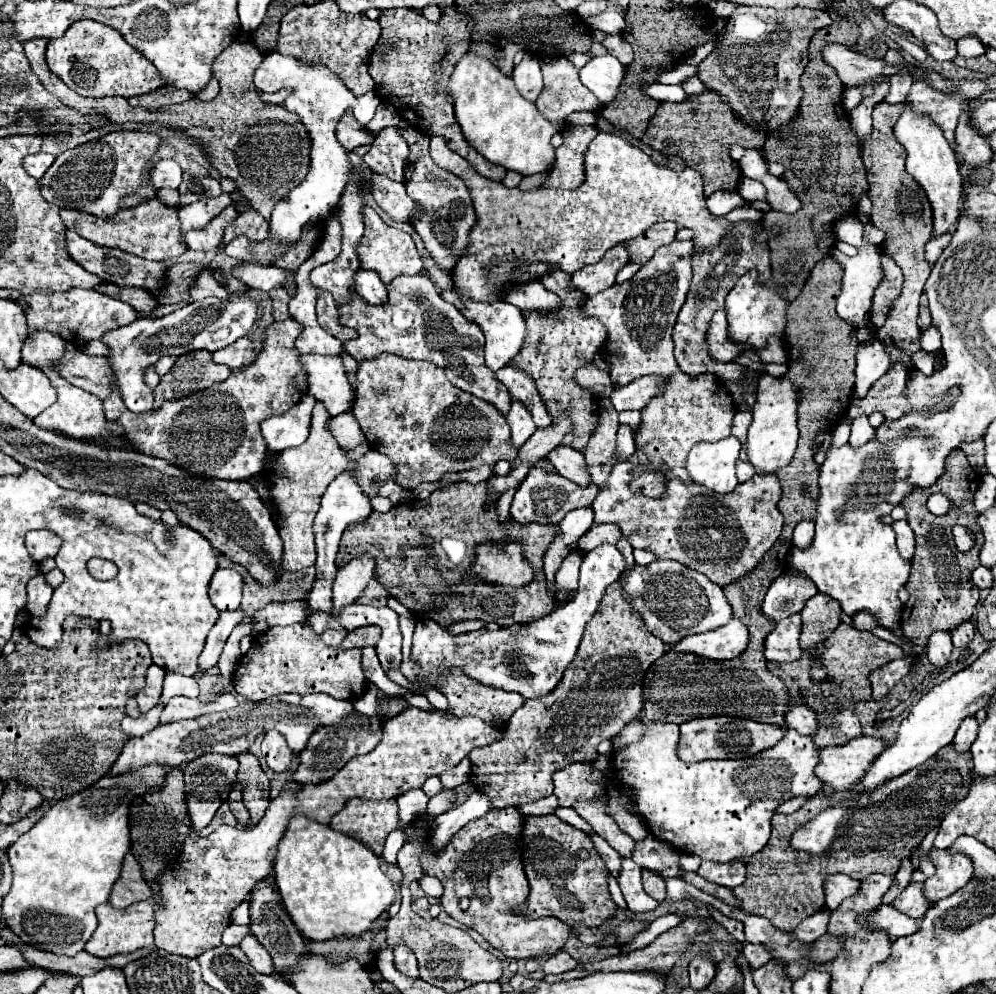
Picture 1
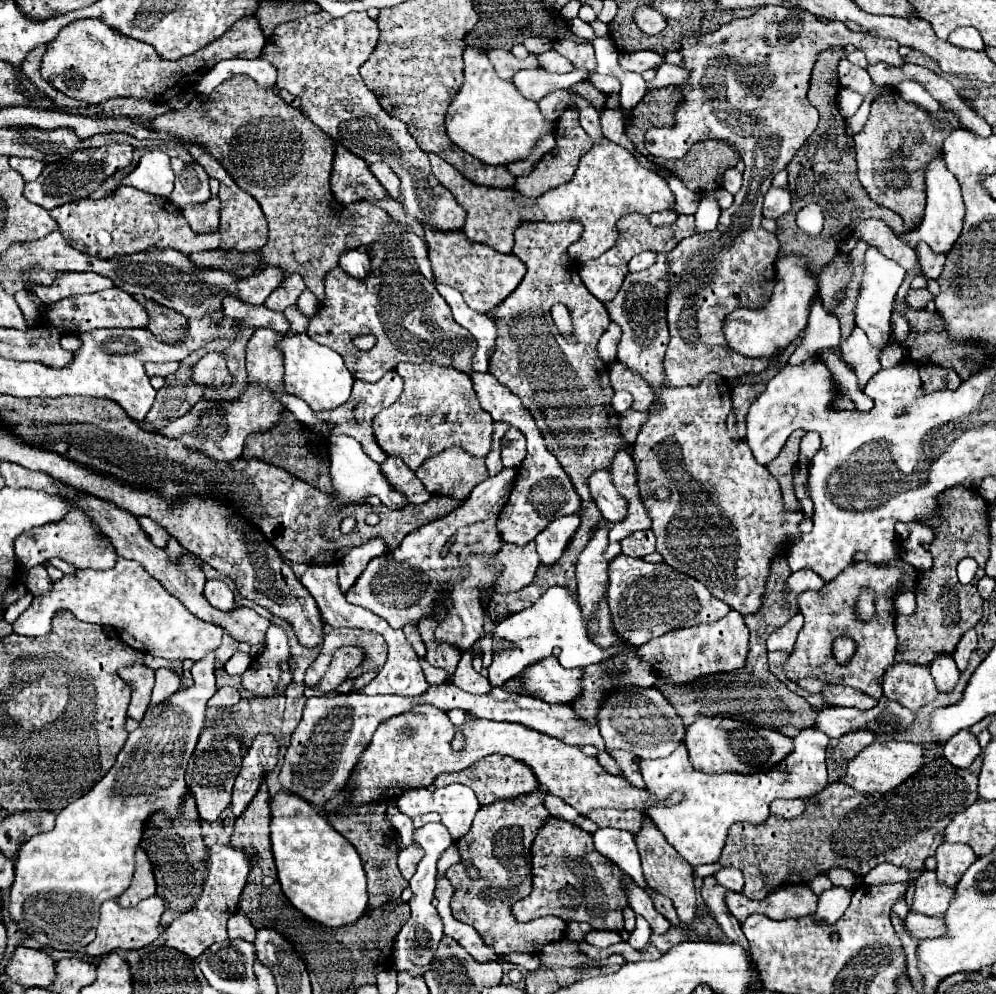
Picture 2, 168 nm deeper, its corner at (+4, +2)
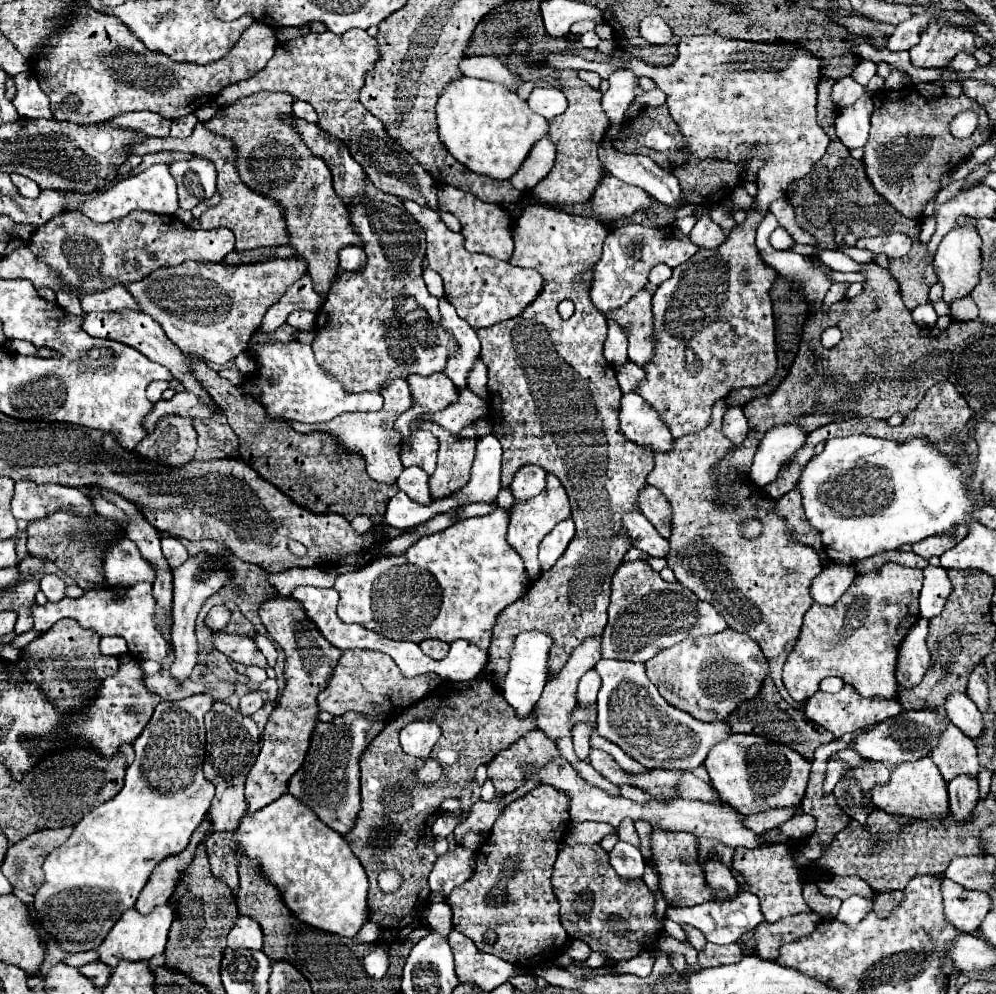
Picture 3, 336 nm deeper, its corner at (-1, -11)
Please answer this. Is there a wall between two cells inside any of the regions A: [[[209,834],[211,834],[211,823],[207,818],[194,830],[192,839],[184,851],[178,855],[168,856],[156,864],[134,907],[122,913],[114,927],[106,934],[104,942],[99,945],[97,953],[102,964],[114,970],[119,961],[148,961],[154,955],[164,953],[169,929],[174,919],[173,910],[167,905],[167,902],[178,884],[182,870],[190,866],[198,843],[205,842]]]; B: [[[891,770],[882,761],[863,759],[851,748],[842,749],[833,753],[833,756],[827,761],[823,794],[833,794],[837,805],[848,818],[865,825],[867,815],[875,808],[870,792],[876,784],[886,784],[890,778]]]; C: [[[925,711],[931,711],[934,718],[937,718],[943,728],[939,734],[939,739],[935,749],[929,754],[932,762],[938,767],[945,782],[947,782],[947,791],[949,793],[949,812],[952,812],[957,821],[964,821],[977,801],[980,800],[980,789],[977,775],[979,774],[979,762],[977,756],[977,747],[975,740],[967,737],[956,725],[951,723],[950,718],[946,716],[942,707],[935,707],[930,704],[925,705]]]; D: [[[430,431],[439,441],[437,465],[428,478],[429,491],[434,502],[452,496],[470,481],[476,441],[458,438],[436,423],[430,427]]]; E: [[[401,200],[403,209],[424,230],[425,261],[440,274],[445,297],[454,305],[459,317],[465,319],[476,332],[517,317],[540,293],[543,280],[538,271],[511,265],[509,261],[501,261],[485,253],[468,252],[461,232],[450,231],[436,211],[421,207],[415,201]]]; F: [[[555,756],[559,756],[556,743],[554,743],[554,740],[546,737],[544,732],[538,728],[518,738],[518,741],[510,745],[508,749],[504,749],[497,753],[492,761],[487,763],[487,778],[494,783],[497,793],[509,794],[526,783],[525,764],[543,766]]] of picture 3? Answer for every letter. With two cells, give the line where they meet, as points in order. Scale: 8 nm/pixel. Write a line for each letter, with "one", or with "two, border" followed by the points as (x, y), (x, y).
A: two, border (166, 904), (159, 904), (146, 914), (142, 914), (135, 908), (132, 908)
B: two, border (863, 759), (852, 767), (848, 767), (842, 773), (842, 776), (832, 789), (833, 793)
C: two, border (976, 777), (960, 773), (947, 782)
D: one
E: one
F: one

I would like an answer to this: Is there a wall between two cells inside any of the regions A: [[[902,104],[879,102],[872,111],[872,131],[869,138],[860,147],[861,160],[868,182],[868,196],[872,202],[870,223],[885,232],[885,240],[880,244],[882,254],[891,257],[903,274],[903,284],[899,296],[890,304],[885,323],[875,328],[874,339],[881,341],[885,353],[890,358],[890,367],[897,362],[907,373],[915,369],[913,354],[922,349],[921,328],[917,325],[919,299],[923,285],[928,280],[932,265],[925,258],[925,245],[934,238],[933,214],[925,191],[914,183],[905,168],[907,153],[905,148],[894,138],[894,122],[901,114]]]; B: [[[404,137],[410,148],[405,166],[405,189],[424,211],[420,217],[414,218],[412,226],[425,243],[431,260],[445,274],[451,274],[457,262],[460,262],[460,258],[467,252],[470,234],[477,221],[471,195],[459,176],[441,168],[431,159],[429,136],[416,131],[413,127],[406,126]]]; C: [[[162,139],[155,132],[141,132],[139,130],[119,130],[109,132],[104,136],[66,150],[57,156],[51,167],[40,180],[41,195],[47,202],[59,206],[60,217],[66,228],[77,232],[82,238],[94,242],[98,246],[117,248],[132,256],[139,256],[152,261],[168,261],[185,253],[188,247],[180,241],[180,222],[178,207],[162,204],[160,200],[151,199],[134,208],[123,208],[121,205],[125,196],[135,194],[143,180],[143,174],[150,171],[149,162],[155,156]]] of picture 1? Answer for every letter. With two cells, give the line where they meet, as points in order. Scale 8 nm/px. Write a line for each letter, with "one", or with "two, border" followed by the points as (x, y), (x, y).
A: one
B: one
C: two, border (60, 209), (62, 207), (78, 209), (102, 218), (111, 218), (120, 209), (123, 209)

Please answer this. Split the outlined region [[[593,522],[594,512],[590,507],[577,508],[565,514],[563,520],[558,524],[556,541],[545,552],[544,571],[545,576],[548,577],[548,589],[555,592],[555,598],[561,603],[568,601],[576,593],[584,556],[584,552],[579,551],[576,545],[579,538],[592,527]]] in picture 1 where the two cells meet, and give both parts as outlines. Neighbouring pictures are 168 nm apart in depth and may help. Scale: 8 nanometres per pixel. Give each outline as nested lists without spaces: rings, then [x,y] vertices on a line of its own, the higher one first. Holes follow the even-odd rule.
[[[590,507],[572,510],[558,524],[556,541],[545,552],[544,571],[548,577],[548,589],[555,592],[554,575],[561,567],[562,559],[576,549],[577,542],[585,532],[589,531],[594,522],[594,512]]]
[[[573,549],[562,559],[561,567],[554,575],[555,598],[561,603],[576,593],[583,556],[584,552]]]

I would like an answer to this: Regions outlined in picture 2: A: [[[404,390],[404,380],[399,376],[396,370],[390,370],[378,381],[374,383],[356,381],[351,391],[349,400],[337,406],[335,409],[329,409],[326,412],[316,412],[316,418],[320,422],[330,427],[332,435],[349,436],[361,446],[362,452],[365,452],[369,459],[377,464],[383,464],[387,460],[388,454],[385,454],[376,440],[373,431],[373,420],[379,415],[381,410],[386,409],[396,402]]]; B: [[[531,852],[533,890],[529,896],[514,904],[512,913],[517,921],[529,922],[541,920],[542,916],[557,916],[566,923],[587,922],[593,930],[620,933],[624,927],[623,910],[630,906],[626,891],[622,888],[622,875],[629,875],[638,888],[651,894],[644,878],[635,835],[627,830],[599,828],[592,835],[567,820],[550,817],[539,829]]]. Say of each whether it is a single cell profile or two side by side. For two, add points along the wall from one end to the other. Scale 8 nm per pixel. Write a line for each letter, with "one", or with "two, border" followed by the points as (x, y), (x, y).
A: one
B: two, border (594, 835), (594, 849), (617, 866), (624, 874)

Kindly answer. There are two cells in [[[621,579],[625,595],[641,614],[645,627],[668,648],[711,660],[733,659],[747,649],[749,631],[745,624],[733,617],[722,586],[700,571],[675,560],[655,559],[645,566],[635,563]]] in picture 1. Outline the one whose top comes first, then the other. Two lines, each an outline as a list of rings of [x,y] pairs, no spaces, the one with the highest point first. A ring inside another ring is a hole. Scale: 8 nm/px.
[[[655,559],[645,566],[635,563],[631,571],[623,573],[621,579],[625,595],[641,614],[645,627],[667,647],[682,642],[686,636],[716,630],[734,618],[722,586],[681,562]]]
[[[731,618],[725,626],[702,634],[686,636],[682,642],[668,646],[676,652],[690,652],[711,660],[727,660],[740,656],[747,649],[749,631],[738,618]]]

